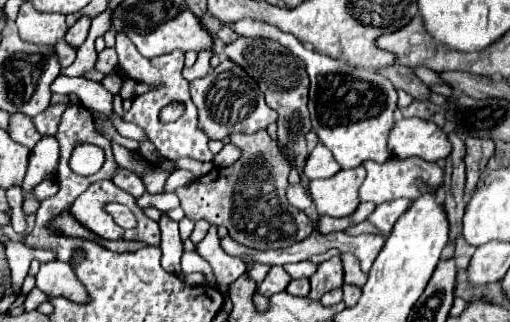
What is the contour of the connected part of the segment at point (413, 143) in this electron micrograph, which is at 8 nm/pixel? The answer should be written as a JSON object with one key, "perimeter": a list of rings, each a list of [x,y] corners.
{"perimeter":[[[402,118],[388,136],[390,154],[396,158],[418,156],[436,162],[450,154],[450,142],[434,122],[422,118]]]}

